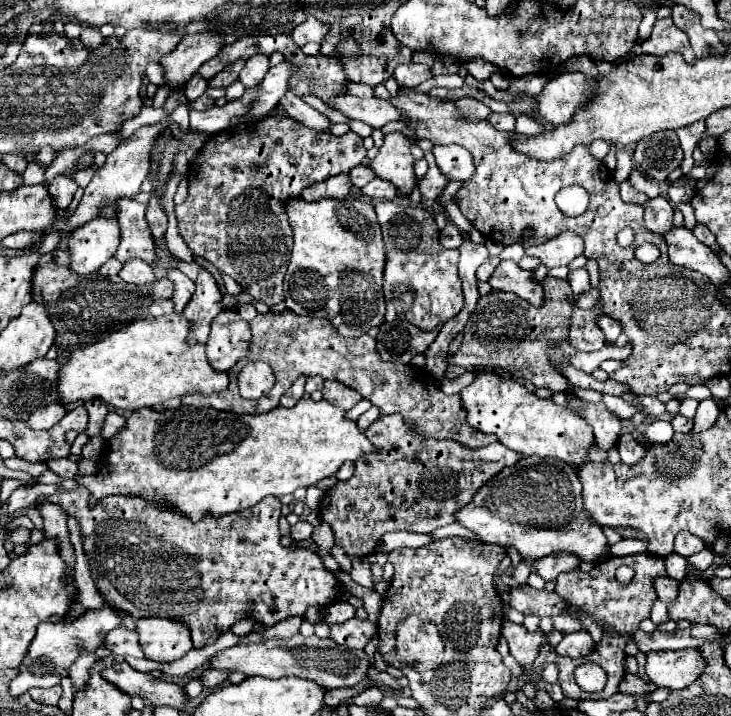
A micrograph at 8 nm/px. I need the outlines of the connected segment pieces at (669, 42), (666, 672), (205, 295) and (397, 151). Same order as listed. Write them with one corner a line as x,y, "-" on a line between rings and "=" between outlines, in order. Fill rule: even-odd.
661,18
655,22
653,26
653,32
651,36
641,44
641,50
645,54
669,54
669,52
675,52
675,54
681,54
685,58
685,62
689,64
695,64
695,54
689,46
689,40
687,40
687,34
681,32
671,18
=
695,648
679,652
647,652
647,674
659,688
681,690
687,688
703,674
707,662
=
201,268
195,280
195,292
183,310
183,316
193,326
193,332
189,338
191,342
207,342
211,320
223,310
221,300
223,300
223,294
213,274
=
391,132
385,136
385,142
379,150
379,154
369,164
375,174
383,180
389,180
399,188
401,194
409,194
415,184
415,158
411,156
413,142
403,136
401,132

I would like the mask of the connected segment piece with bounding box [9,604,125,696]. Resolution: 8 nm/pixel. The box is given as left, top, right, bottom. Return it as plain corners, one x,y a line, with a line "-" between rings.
105,604
97,610
87,610
83,616
79,616
79,620
71,620
71,624
67,624
67,620
61,620
55,624
51,622
39,624
37,634
29,646
29,652
19,666
19,676
9,684
11,696
21,696
33,686
53,688
61,684
61,680
67,678
67,668
71,668
71,664
75,662
75,656
79,656
83,648
87,648
87,652
95,652
97,648
101,648
107,632
123,626
123,620
125,616
119,614
117,608
111,608
109,604

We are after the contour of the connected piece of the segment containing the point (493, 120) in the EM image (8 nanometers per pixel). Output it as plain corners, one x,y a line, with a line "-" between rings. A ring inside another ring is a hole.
491,114
489,124
497,130
505,130
505,132
513,132
515,130
515,116
507,116
507,114

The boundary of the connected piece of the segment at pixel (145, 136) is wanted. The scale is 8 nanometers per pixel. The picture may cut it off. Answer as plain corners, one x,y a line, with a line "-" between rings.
185,104
177,106
173,112
171,112
171,118
167,122
161,122
161,124
153,124
153,126
143,126
139,128
129,140
125,140
123,144
119,144
105,160
105,166
101,170
95,172
93,180
87,184
85,188
85,194
77,206
77,210
67,218
65,222
65,228
79,228
81,224
89,222
89,220
95,220
101,212
103,206
119,200
119,198
133,198
139,190
141,190
141,184
143,180
147,178
147,172
149,172
149,154
151,154
151,148
153,148
153,142
157,138
157,134
161,134
171,122
177,122
183,130
189,126
189,110

